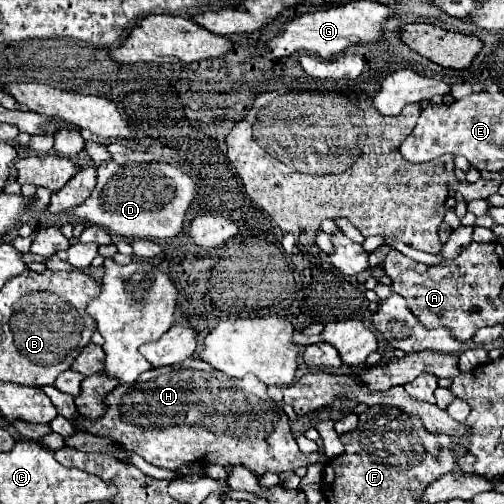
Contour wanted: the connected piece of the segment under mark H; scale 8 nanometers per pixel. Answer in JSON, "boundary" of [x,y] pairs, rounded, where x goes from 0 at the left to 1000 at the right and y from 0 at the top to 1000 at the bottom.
{"boundary":[[[367,712],[347,728],[315,728],[280,740],[268,760],[232,764],[212,792],[204,792],[212,815],[196,831],[173,831],[149,819],[149,851],[181,863],[204,863],[244,879],[244,887],[280,903],[292,919],[355,935],[359,923],[395,915],[403,923],[486,923],[498,938],[522,942],[526,935],[562,938],[585,935],[593,927],[613,927],[617,919],[645,923],[653,911],[641,899],[605,903],[593,895],[585,867],[573,851],[573,827],[562,812],[538,796],[530,768],[498,744],[482,752],[458,752],[419,728],[399,712]]]}

